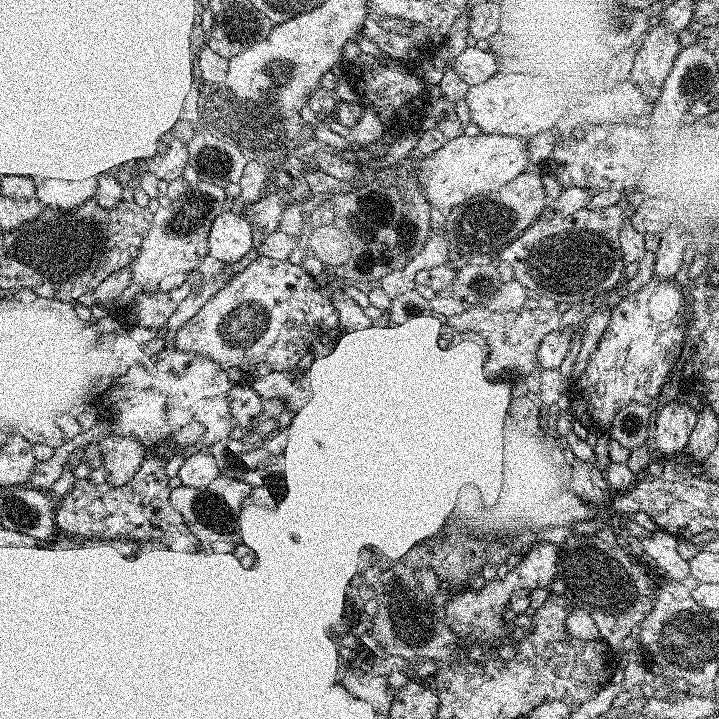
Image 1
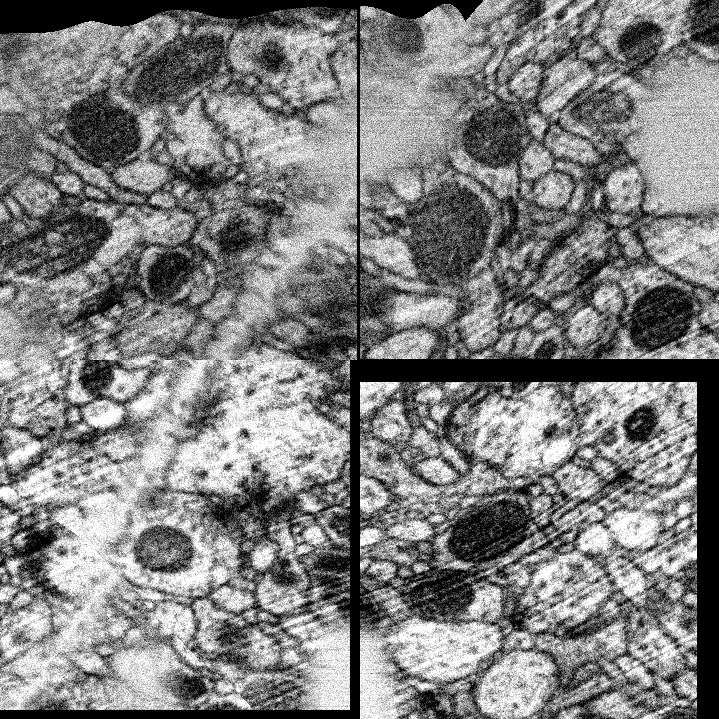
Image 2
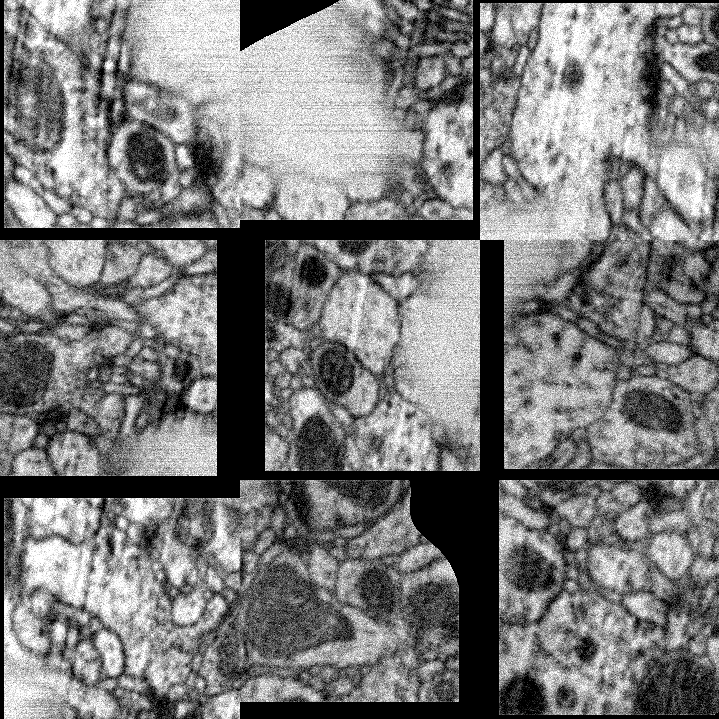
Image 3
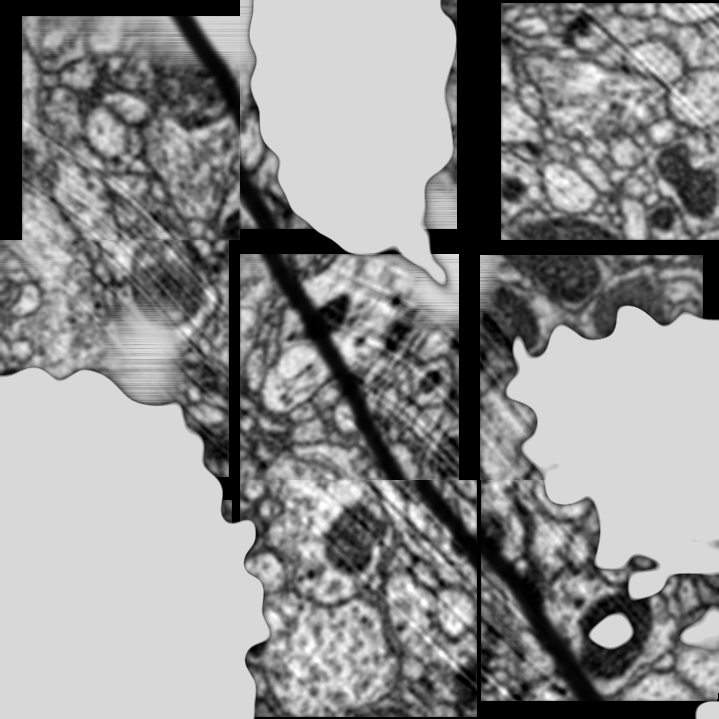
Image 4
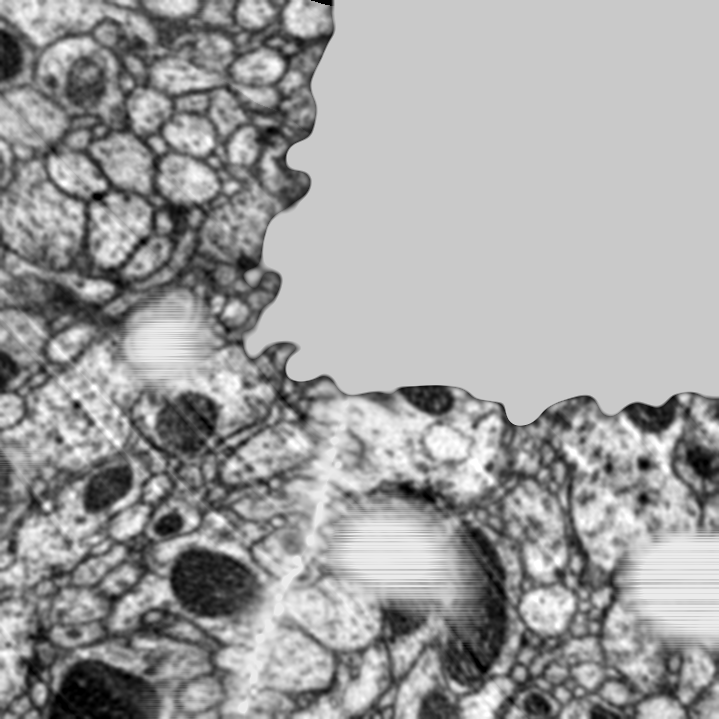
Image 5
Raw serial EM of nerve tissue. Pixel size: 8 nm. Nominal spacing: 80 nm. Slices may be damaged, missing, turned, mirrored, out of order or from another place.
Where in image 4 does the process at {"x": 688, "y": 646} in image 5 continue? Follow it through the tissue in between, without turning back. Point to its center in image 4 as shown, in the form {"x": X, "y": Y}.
{"x": 662, "y": 61}

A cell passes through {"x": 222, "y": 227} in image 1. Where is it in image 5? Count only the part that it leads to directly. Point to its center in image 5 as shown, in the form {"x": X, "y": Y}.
{"x": 545, "y": 611}

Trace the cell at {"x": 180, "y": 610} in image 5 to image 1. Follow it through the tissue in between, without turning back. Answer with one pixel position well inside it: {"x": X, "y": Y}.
{"x": 607, "y": 157}

